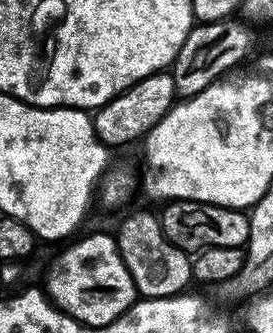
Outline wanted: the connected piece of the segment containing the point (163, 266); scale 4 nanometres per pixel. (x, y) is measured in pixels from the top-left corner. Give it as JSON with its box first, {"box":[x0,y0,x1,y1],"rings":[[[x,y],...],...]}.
{"box":[115,212,193,298],"rings":[[[133,212],[115,231],[117,249],[137,287],[141,298],[180,296],[193,280],[193,261],[190,253],[184,252],[165,237],[161,217],[154,212]]]}

